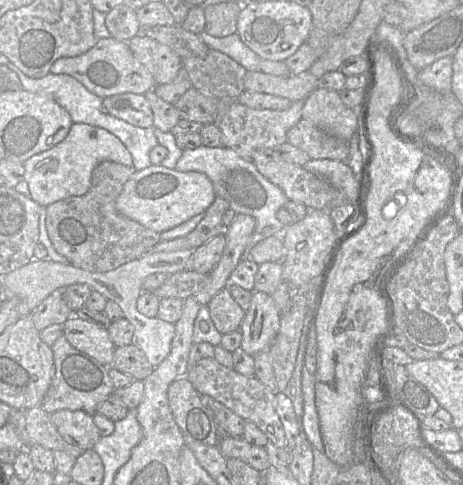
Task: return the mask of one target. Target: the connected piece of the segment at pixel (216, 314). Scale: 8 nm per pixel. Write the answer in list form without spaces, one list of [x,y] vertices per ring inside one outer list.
[[[227,287],[219,291],[207,306],[211,319],[221,334],[239,330],[246,311],[233,299]]]

